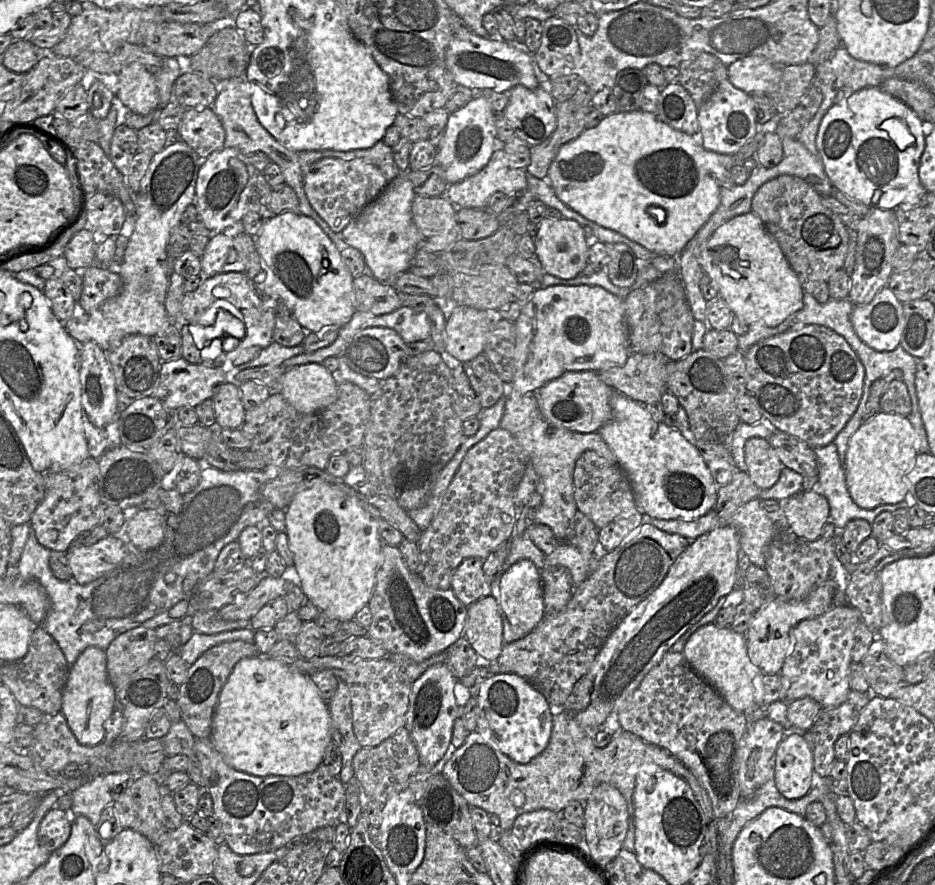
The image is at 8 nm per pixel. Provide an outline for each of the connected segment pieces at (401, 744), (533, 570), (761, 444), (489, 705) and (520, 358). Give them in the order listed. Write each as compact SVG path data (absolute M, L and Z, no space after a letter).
M399 728L392 736L375 747L362 747L353 758L354 777L364 792L365 799L384 804L387 799L405 788L411 775L420 766L417 748L406 728Z
M527 559L512 564L500 577L498 604L501 614L508 619L515 633L518 635L531 633L545 617L540 569Z
M750 438L744 448L746 472L762 490L771 488L779 479L783 467L775 450L765 439Z
M515 673L491 674L481 685L477 697L477 730L489 736L500 751L517 763L526 764L548 745L553 707L546 697Z
M554 285L535 290L514 322L516 332L515 372L508 384L520 394L535 394L546 383L568 371L600 372L625 364L631 354L624 299L600 286Z

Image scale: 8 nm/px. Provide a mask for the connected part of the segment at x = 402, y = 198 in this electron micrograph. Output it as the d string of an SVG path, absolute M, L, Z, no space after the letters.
M407 173L389 181L381 193L368 204L341 232L344 242L364 256L368 272L381 282L409 271L418 250L418 230L412 218L412 202L416 194Z

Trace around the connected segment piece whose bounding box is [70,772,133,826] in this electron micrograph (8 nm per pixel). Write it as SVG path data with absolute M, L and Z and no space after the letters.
M129 772L100 775L83 784L71 793L71 811L76 815L87 817L96 826L102 811L112 805L118 795L133 781Z

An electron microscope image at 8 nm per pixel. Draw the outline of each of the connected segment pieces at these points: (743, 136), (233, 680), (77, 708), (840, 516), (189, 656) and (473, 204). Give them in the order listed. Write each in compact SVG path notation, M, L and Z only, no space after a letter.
M728 79L722 81L712 95L699 106L698 122L702 147L719 154L735 155L758 131L752 95L736 88Z
M270 657L242 658L223 686L212 718L211 741L235 770L253 776L298 776L314 771L331 740L331 717L309 675Z
M94 646L87 647L70 667L60 711L80 744L95 746L104 741L107 722L116 709L116 700L117 690L107 674L105 651Z
M834 443L824 447L812 448L818 463L817 490L828 501L829 522L841 531L849 521L863 519L872 524L882 512L894 513L898 509L907 509L907 502L884 504L876 508L862 509L852 500L845 479L845 470L840 463Z
M250 627L217 634L203 634L194 631L191 638L180 647L178 652L190 667L204 652L218 644L236 640L254 643L254 634L255 631Z
M499 149L480 171L449 184L445 197L456 207L485 209L494 193L511 195L527 188L526 170L513 167L504 149Z

